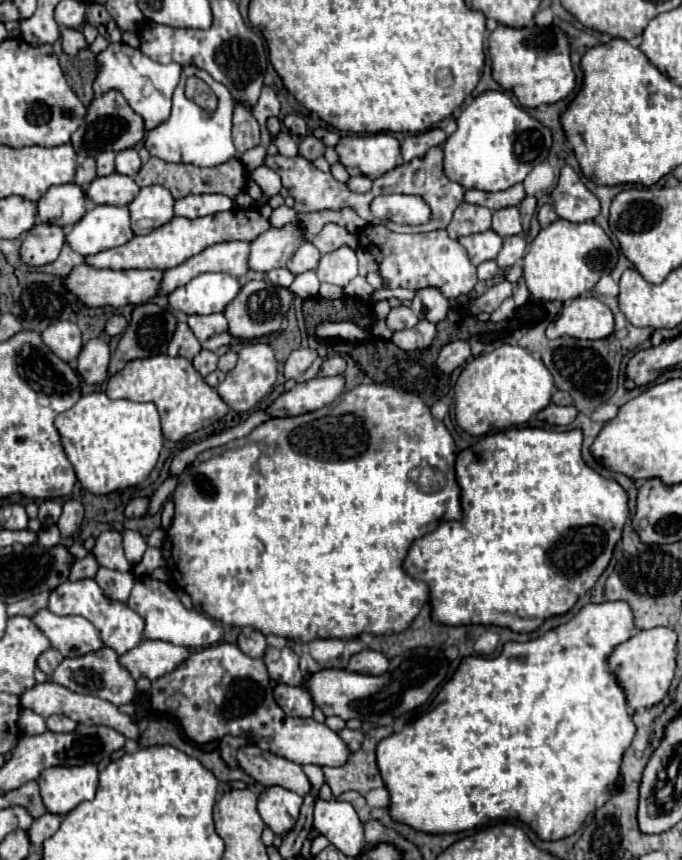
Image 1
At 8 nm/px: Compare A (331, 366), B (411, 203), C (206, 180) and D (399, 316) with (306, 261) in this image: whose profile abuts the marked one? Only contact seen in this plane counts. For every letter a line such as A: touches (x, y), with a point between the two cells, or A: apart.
A: apart
B: apart
C: apart
D: apart

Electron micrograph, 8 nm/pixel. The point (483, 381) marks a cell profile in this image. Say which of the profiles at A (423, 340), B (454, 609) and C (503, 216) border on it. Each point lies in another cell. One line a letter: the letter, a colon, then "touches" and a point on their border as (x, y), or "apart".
A: apart
B: touches (496, 431)
C: apart

